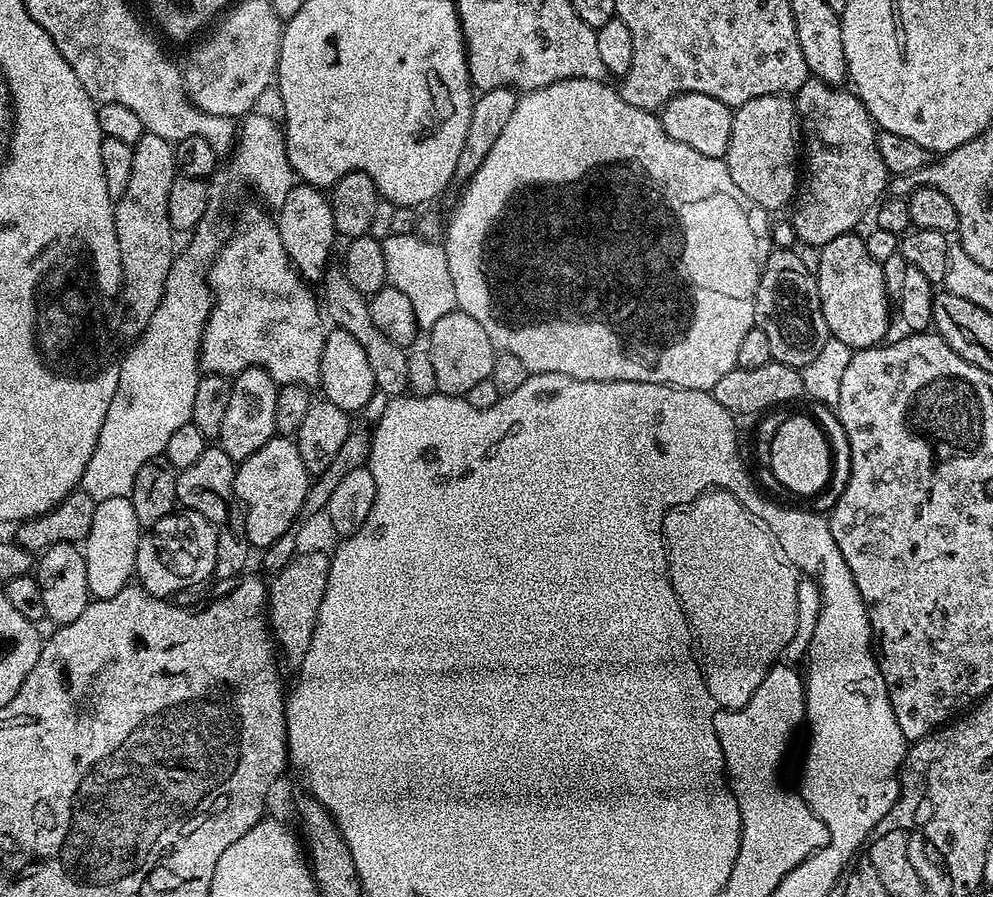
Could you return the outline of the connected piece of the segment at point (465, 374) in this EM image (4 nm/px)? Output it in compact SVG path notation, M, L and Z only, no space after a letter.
M453 310L439 318L438 322L434 322L432 327L427 329L426 336L428 336L428 360L432 363L432 380L436 383L435 391L439 395L467 397L472 394L468 392L474 391L483 380L485 383L491 377L494 358L498 352L492 347L486 330L482 330L482 326L478 326L478 322L470 318L470 314Z

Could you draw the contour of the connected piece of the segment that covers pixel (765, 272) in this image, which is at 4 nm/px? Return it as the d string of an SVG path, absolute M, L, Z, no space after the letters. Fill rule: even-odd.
M777 247L766 258L756 291L754 314L755 327L765 332L770 342L770 354L777 364L804 369L829 340L816 285L816 273L798 253L788 248Z

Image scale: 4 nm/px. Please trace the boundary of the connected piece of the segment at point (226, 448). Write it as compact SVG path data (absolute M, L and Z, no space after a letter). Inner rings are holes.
M247 368L238 375L231 377L232 389L230 390L230 403L226 406L226 415L222 417L222 430L218 437L218 446L231 460L237 462L250 458L254 450L262 450L266 442L270 442L277 435L274 426L274 402L278 385L270 378L270 374L261 368Z

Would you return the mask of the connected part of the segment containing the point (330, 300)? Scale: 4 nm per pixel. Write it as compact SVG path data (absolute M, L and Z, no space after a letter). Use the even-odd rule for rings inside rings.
M329 266L324 269L323 284L323 311L329 321L333 320L331 323L335 327L346 330L346 334L352 335L357 340L358 346L362 346L362 350L366 350L366 359L370 362L370 370L374 370L377 393L385 392L385 397L388 398L405 395L409 391L407 356L409 353L394 342L390 342L390 338L386 338L386 334L382 334L382 330L378 330L378 326L374 326L374 322L370 318L369 297L354 290L354 286L350 286L350 278L346 278L343 267L340 266L336 266L336 268Z

